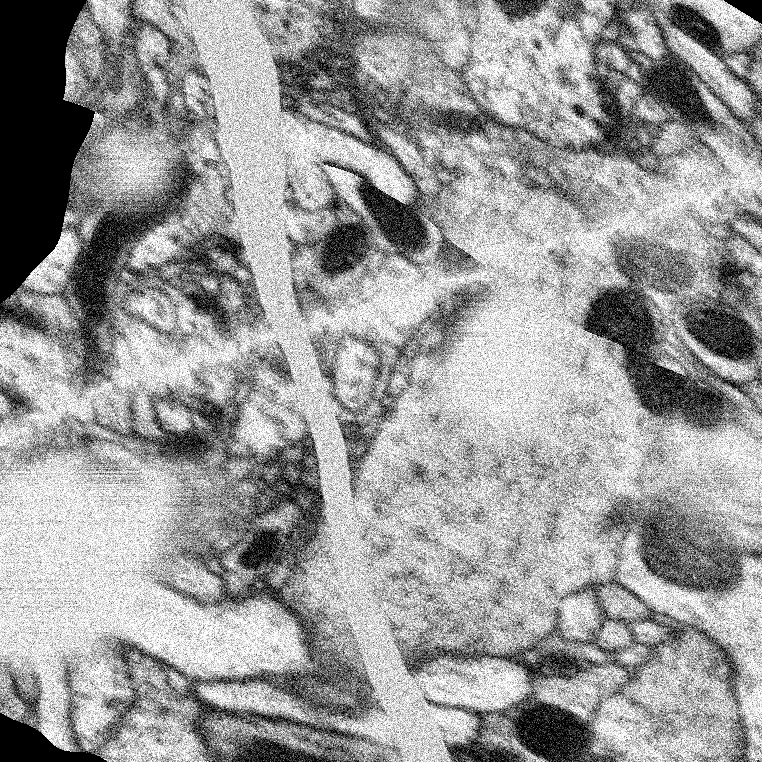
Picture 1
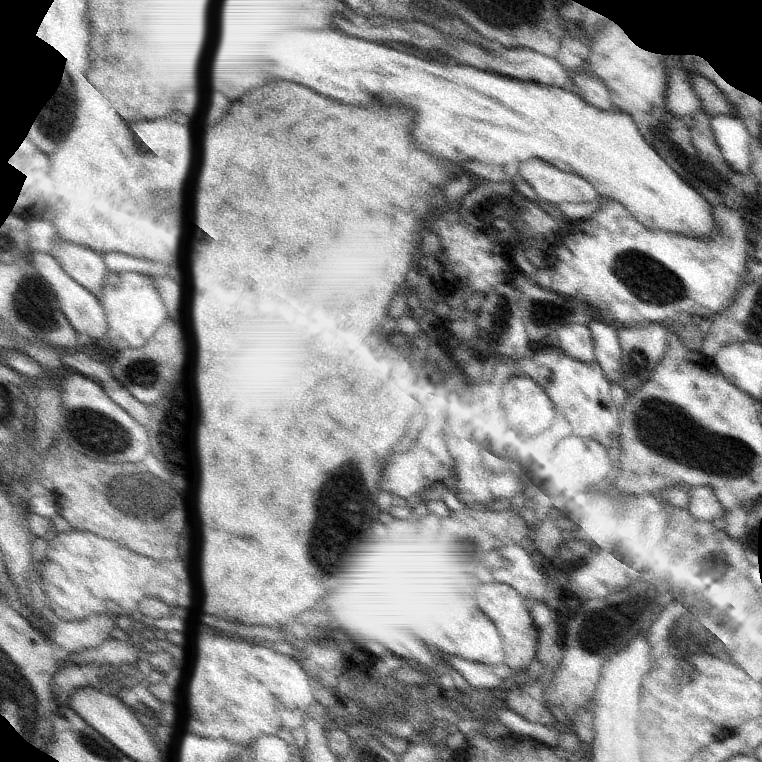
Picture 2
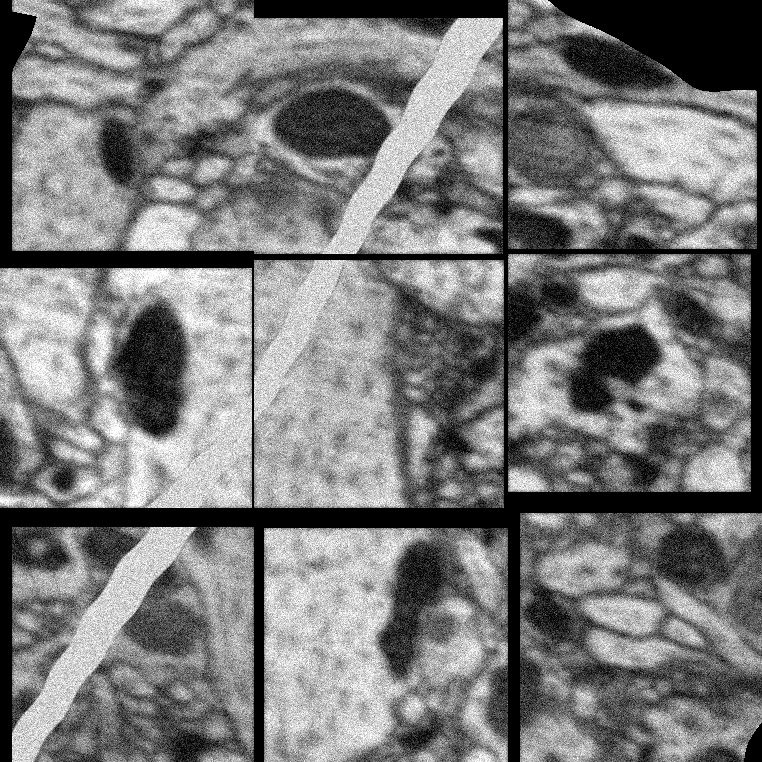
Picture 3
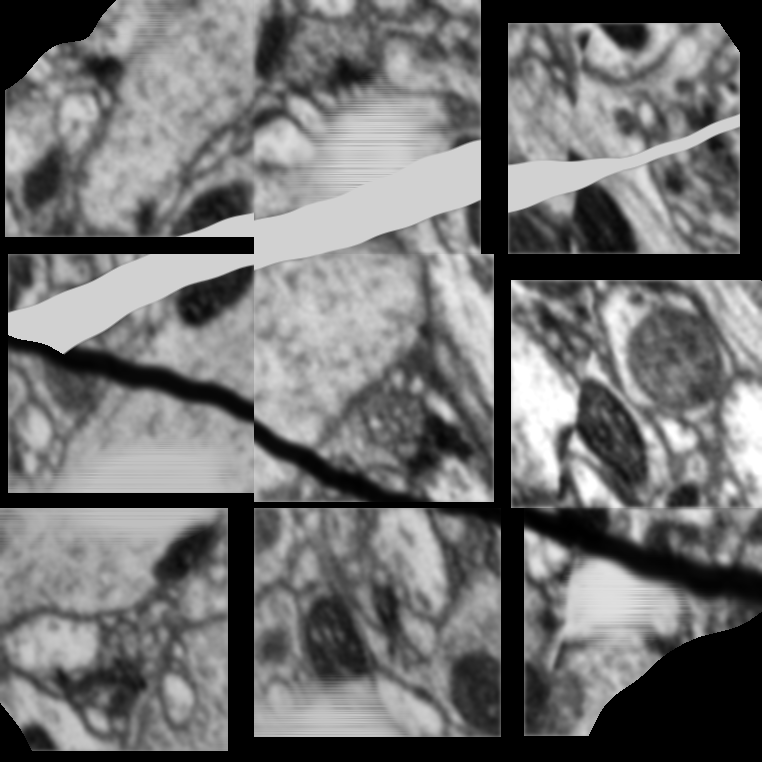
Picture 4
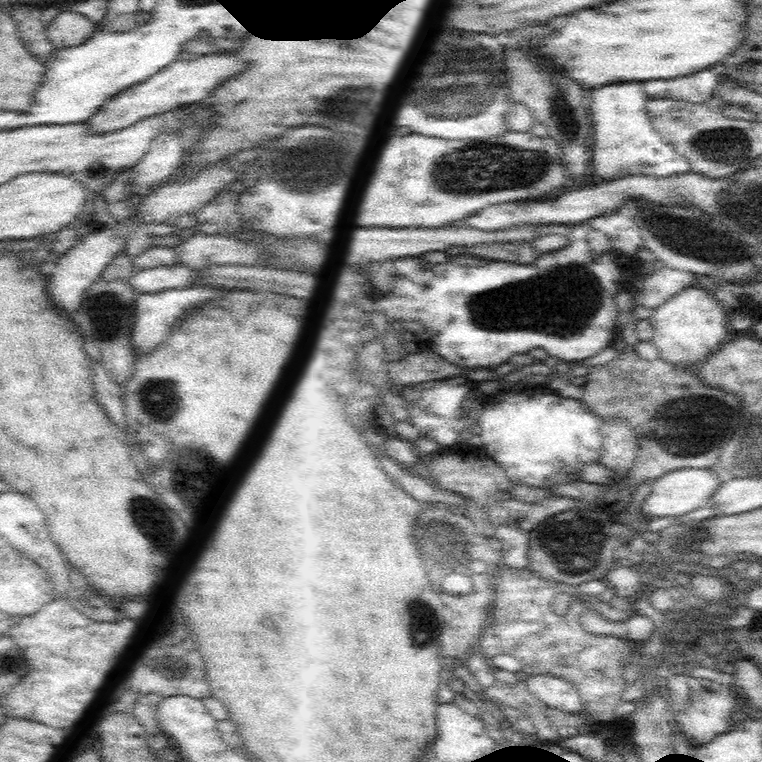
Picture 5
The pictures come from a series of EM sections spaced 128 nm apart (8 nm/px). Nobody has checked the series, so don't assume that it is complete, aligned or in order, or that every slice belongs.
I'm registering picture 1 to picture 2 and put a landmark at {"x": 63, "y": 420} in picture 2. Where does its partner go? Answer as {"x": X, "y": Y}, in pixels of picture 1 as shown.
{"x": 747, "y": 338}

